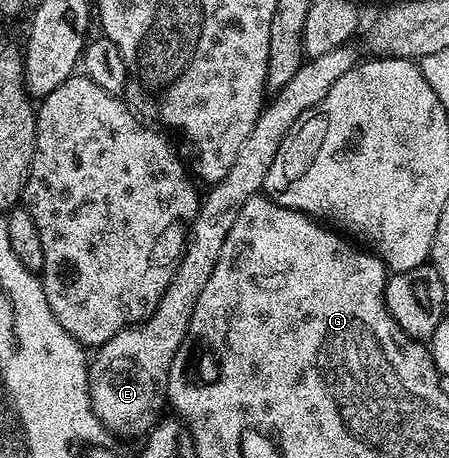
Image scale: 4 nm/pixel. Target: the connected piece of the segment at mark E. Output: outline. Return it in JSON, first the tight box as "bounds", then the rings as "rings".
{"bounds":[88,45,358,437],"rings":[[[345,45],[322,53],[322,57],[305,58],[298,73],[267,100],[254,129],[250,129],[250,137],[242,141],[242,149],[238,149],[238,157],[234,157],[234,165],[230,165],[226,177],[211,184],[207,188],[208,196],[205,194],[201,198],[196,218],[190,223],[184,256],[176,264],[174,277],[166,293],[162,293],[156,312],[95,348],[88,369],[88,397],[101,428],[108,430],[109,427],[116,435],[144,437],[156,426],[162,415],[160,410],[166,407],[170,365],[174,357],[181,354],[184,338],[189,338],[188,326],[194,305],[198,305],[198,297],[202,297],[202,289],[206,289],[206,281],[210,281],[210,273],[214,273],[214,265],[218,265],[218,256],[222,254],[222,245],[238,217],[238,209],[242,209],[250,197],[261,194],[274,153],[278,153],[278,145],[282,145],[294,121],[318,105],[342,73],[356,66],[358,56],[350,48]]]}

